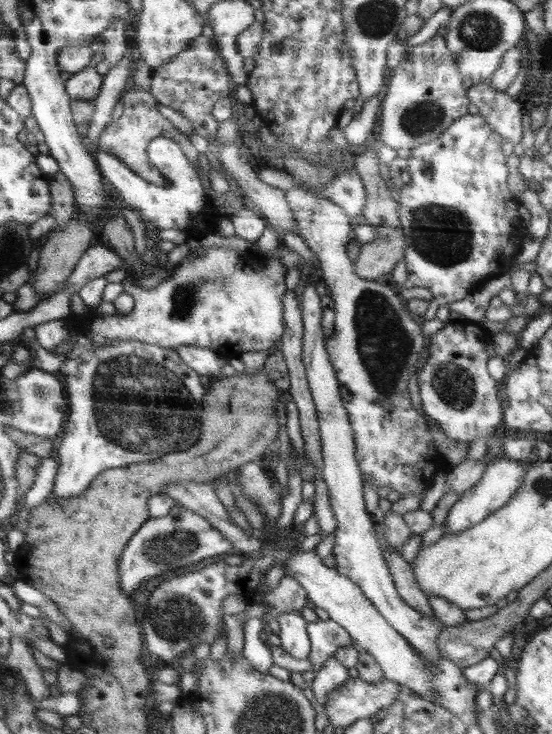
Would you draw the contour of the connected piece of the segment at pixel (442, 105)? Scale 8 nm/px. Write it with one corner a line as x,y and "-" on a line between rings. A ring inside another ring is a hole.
434,35
431,40
408,50
408,56
394,67
387,85
386,96
383,97
378,114
378,132
385,146
398,151
412,150
438,138
454,120
468,114
468,83
458,70
455,55
446,47
443,36

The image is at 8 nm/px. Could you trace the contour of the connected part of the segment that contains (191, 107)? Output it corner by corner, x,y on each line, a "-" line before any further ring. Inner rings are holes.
188,46
181,54
176,54
169,62
162,64
162,67
152,73
150,92
156,98
156,101
159,104
164,104
164,106
170,106
170,108
187,117
192,124
194,132
208,142
212,142
212,139
216,138
219,124
211,113
214,103
222,98
229,97
233,89
229,72
223,59
219,56
219,52
216,52
212,46

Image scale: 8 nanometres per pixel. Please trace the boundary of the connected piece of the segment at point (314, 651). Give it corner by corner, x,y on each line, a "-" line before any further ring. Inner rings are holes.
332,619
309,622
307,634
311,643
308,659
314,665
315,671
320,670
320,667
328,661
328,657
334,655
340,648
353,645
346,630

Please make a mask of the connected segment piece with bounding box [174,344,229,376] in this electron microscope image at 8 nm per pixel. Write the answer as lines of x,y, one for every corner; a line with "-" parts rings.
180,345
174,348
180,358
199,375
211,376
222,371
222,367
229,362
228,359
220,358
216,352
209,348
196,345

